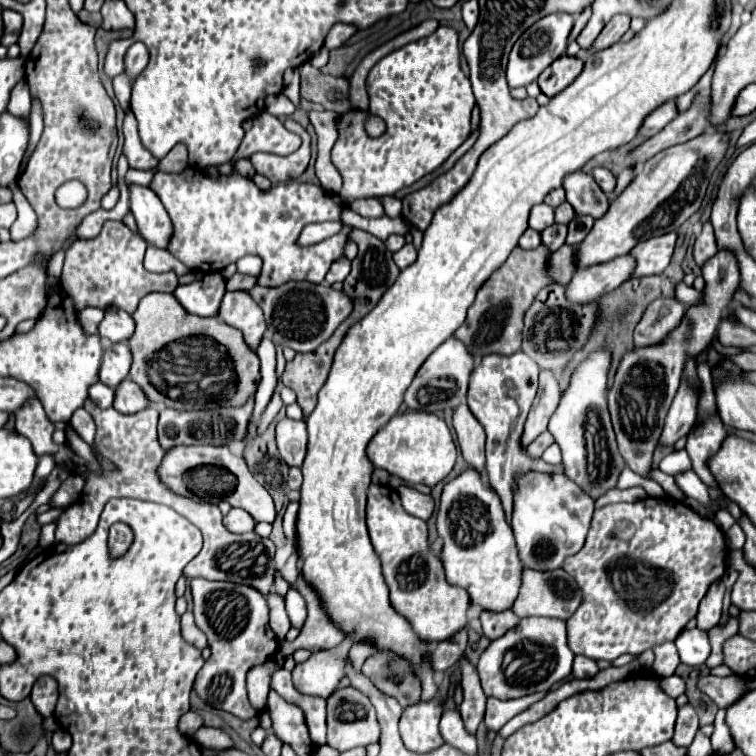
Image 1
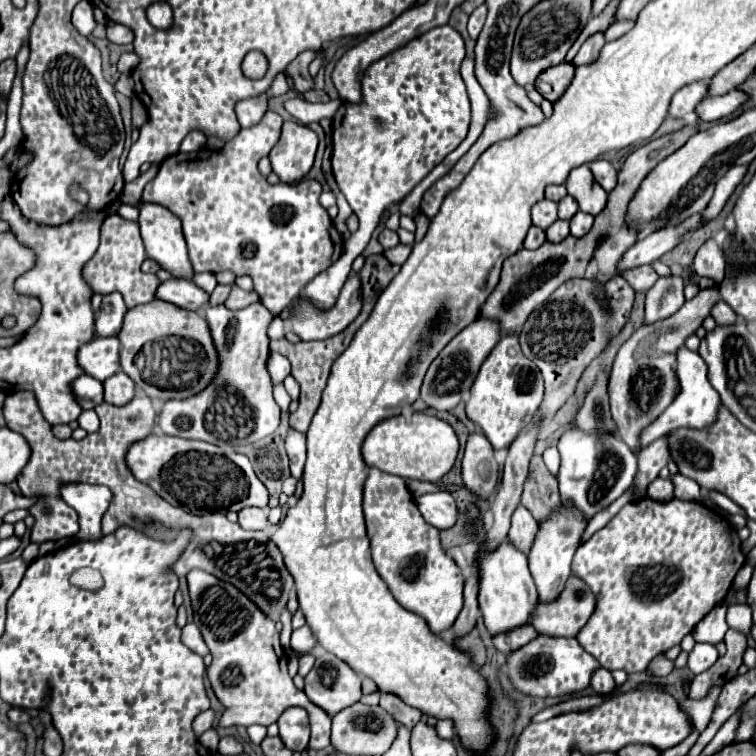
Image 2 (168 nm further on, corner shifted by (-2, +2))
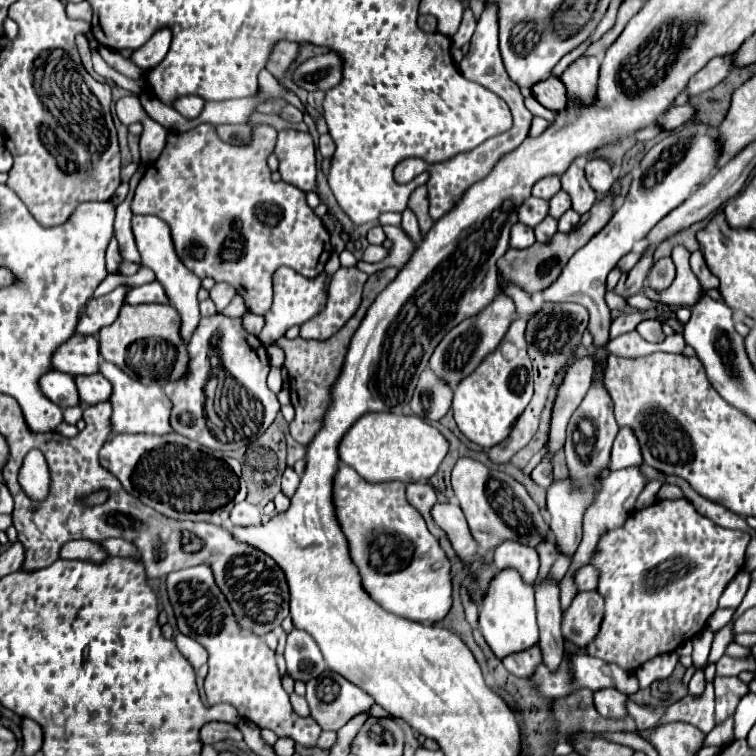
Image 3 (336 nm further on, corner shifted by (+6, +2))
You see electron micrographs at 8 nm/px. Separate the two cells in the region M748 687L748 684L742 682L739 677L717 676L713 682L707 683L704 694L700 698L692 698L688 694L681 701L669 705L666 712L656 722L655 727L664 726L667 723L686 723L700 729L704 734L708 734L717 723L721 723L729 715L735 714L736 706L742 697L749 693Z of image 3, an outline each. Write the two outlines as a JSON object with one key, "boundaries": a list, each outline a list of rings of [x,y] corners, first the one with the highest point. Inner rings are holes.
{"boundaries":[[[[717,676],[713,679],[715,689],[715,716],[721,723],[729,715],[735,714],[735,709],[742,697],[749,693],[748,684],[739,677]]],[[[713,682],[707,683],[704,694],[700,698],[692,698],[688,694],[681,701],[669,705],[655,727],[667,723],[686,723],[700,729],[704,734],[710,733],[717,724]]]]}

